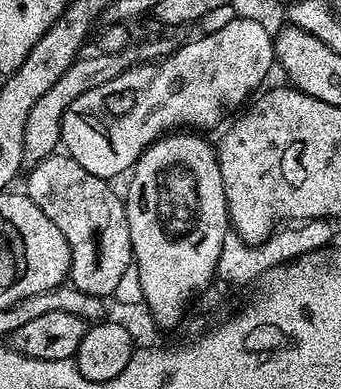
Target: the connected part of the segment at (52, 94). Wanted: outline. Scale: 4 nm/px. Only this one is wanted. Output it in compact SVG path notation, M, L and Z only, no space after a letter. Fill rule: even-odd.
M163 36L159 40L149 40L139 44L133 42L119 53L101 54L97 52L87 58L86 56L77 58L74 64L70 65L58 78L56 84L53 84L53 87L49 88L30 109L26 120L25 140L22 141L24 165L32 168L58 151L62 143L64 112L77 100L78 96L100 87L101 84L108 83L109 80L116 79L117 76L124 74L134 66L158 61L173 54L178 46L178 41L175 42L173 37Z

